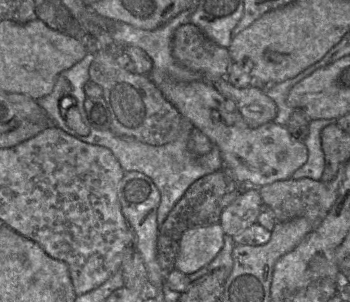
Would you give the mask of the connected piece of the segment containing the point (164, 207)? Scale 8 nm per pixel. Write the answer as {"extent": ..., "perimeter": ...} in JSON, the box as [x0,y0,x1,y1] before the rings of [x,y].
{"extent":[62,113,223,229],"perimeter":[[[81,113],[80,119],[69,121],[69,127],[62,127],[62,130],[83,142],[109,149],[125,172],[137,171],[151,178],[160,192],[160,203],[157,209],[158,229],[192,183],[207,174],[223,169],[221,153],[216,145],[213,145],[211,151],[205,155],[197,155],[188,150],[187,143],[194,126],[183,116],[178,137],[174,141],[160,146],[149,145],[131,137],[117,136],[110,129],[92,128],[86,116]]]}

